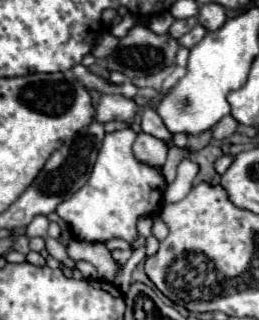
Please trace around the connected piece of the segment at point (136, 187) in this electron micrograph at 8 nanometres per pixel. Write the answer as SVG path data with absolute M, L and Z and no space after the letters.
M133 129L107 133L89 181L69 201L63 201L57 207L57 215L71 225L71 231L77 239L89 243L105 243L117 237L133 243L137 237L137 217L149 215L159 207L165 179L159 169L141 165L133 157L131 145L135 137L137 135Z

